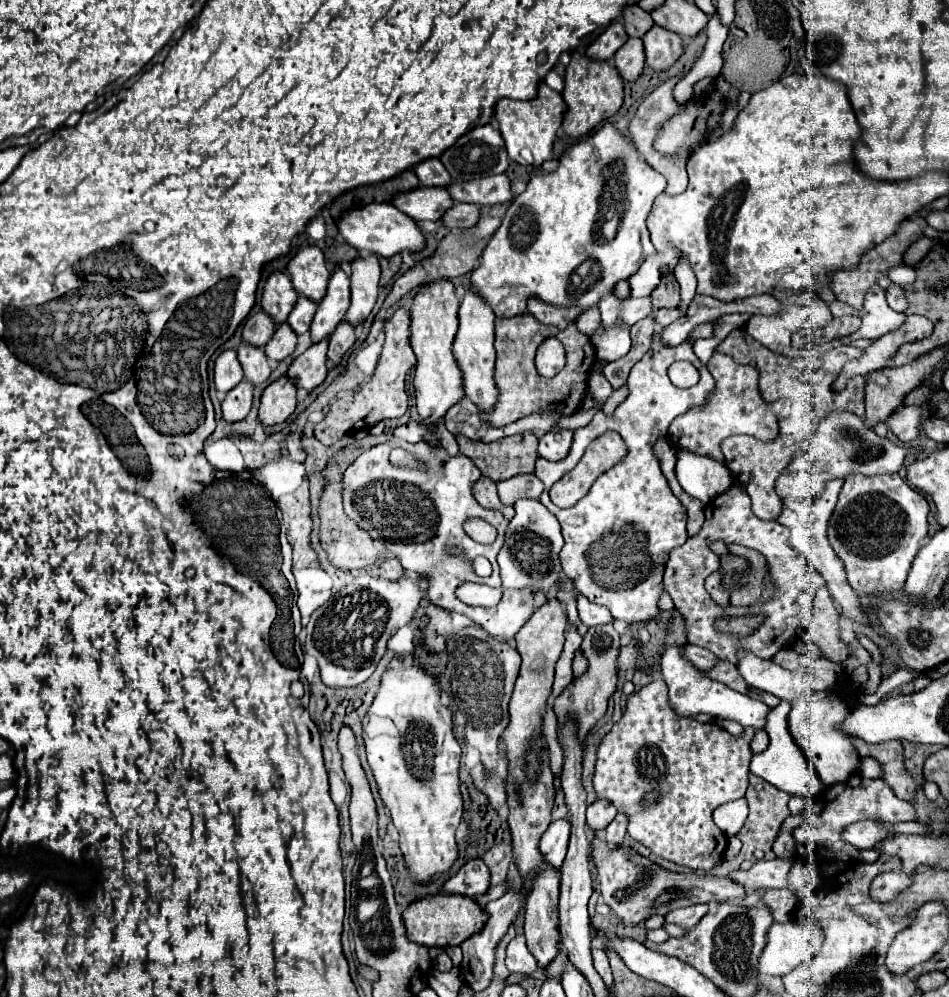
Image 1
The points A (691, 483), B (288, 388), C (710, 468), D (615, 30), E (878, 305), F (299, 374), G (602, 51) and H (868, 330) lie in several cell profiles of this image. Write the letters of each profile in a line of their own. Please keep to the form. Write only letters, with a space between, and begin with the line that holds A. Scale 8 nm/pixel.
A C
B
D G
E H
F

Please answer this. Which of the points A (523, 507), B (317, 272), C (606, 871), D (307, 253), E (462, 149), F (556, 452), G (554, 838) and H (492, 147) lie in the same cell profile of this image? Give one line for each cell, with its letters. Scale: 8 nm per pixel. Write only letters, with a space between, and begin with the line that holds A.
A
B D
C
E H
F
G

